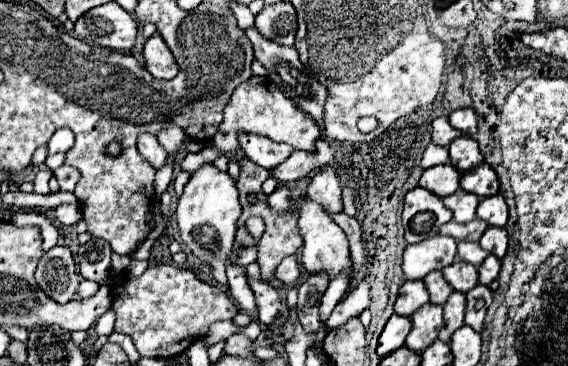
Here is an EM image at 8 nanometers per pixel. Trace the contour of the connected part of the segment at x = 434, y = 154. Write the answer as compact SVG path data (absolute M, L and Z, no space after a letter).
M430 143L422 155L422 169L430 169L430 167L436 167L436 165L446 165L450 159L448 159L448 147L440 147L440 145L434 145Z

